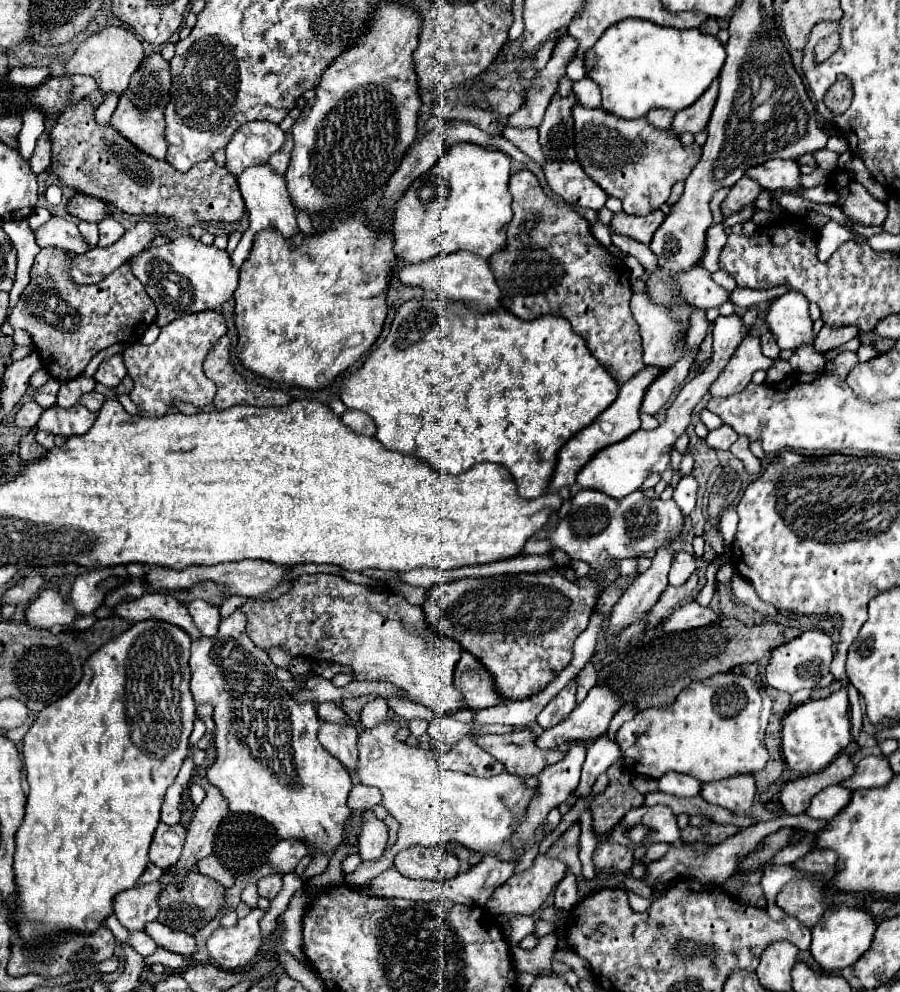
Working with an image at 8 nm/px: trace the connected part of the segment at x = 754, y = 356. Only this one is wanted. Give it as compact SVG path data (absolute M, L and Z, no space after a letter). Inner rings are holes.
M750 335L736 349L734 357L726 365L726 369L720 373L720 377L712 383L710 393L718 395L718 397L728 397L728 395L740 393L750 383L752 373L756 369L768 369L772 365L774 365L774 361L766 359L766 355L762 355L760 339Z

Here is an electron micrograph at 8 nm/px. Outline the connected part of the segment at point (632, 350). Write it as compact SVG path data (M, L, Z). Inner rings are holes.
M520 169L510 177L510 191L512 191L512 209L514 219L508 227L508 245L502 253L490 259L492 271L496 275L498 285L502 287L502 305L504 309L512 311L520 319L536 319L542 315L554 315L554 305L558 305L558 315L572 323L572 329L588 343L592 355L612 373L612 377L622 385L634 373L644 369L642 365L642 347L640 347L640 333L638 323L630 311L630 271L624 259L612 255L606 247L602 247L590 231L590 223L584 219L580 211L572 205L554 203L542 189L538 177L528 171Z

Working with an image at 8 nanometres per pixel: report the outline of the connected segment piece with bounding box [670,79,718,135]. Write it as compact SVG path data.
M718 79L702 93L702 97L698 97L698 101L694 101L694 105L676 113L674 125L670 129L676 135L682 135L686 131L698 133L698 131L706 129L706 125L710 121L710 113L716 103L716 97L718 97Z

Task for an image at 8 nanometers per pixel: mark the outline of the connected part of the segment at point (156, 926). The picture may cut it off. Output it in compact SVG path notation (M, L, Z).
M152 921L150 925L144 927L144 931L164 949L172 951L172 953L180 953L180 955L194 955L196 953L196 939L194 935L188 935L184 931L178 929L170 929L158 921Z

